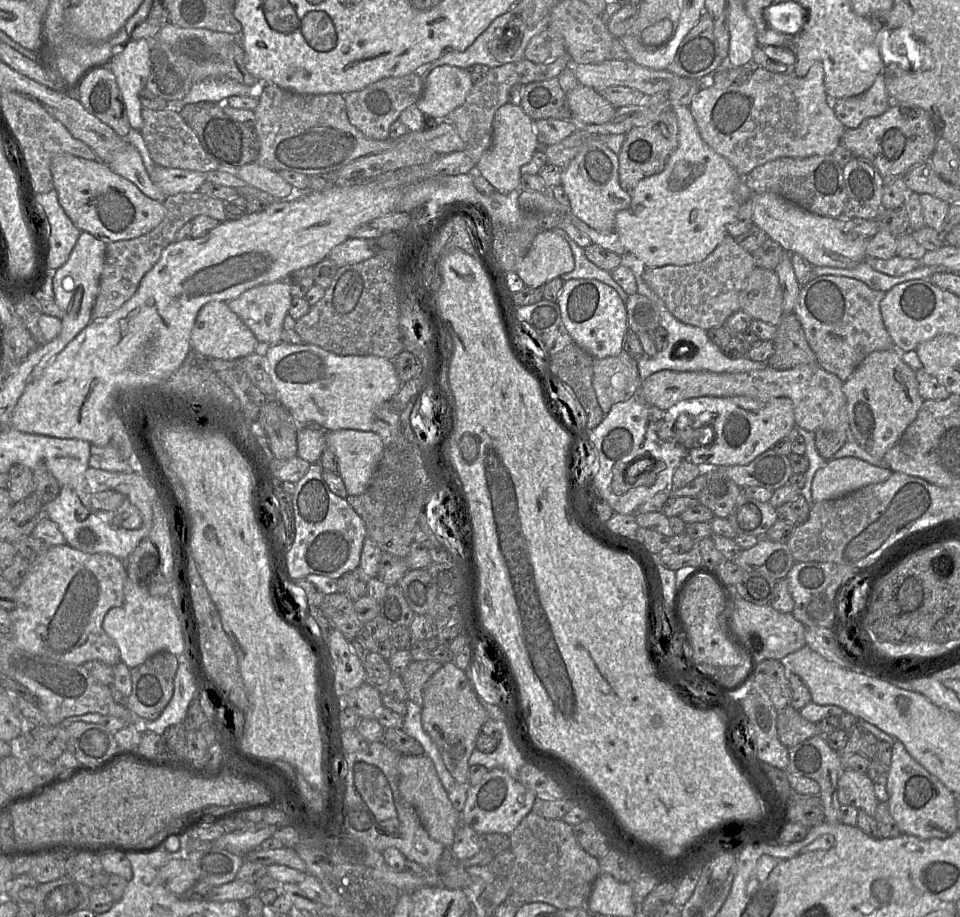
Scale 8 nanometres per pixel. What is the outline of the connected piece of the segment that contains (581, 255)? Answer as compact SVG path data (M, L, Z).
M555 227L550 230L562 236L569 243L574 255L574 269L560 277L564 282L570 279L597 279L614 288L620 295L622 301L626 303L628 294L612 278L611 272L605 271L589 261L585 256L584 249L580 247L563 229Z

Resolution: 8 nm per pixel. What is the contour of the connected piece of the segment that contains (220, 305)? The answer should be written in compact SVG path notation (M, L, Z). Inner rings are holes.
M210 301L198 312L191 332L191 349L202 356L234 360L262 349L249 327L229 308L227 302Z

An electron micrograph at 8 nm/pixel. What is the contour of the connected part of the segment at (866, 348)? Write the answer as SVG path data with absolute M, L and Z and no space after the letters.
M835 275L818 276L801 288L793 313L803 327L817 363L842 382L852 376L870 353L894 349L880 311L885 294L859 280Z

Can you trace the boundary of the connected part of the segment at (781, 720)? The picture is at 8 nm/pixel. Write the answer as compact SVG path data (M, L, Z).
M792 706L777 711L777 734L785 747L793 747L818 734L817 723L803 718Z

